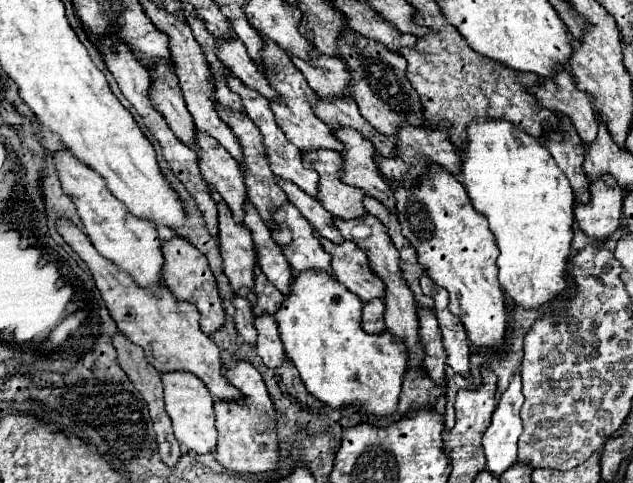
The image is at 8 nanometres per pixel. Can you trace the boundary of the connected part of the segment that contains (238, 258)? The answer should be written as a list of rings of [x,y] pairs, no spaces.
[[[212,189],[212,199],[218,203],[218,221],[220,221],[220,251],[224,259],[224,273],[228,275],[232,289],[238,293],[242,287],[248,291],[254,289],[254,267],[258,261],[250,231],[232,219],[230,207]]]

